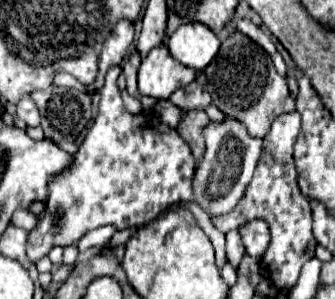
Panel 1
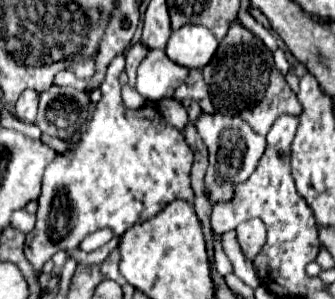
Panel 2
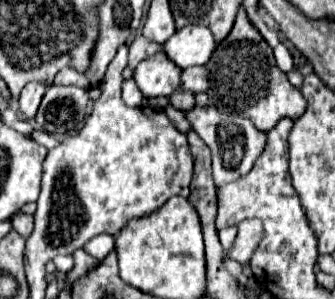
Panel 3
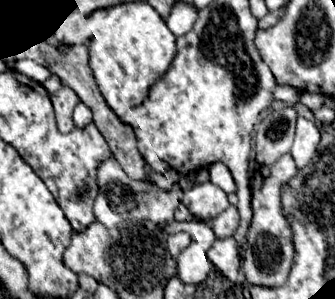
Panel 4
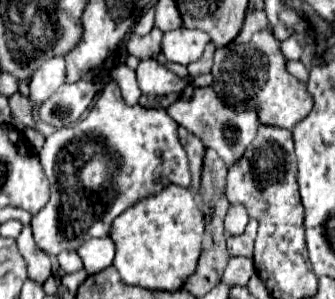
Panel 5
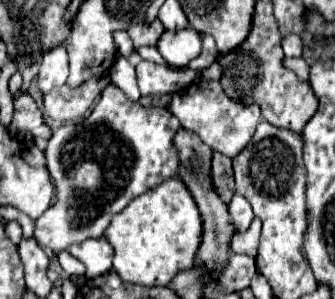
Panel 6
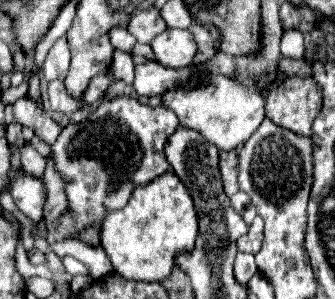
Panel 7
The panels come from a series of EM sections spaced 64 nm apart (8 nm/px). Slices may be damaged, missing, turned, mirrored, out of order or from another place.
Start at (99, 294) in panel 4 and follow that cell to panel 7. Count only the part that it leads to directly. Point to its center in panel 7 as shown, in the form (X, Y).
(292, 41)

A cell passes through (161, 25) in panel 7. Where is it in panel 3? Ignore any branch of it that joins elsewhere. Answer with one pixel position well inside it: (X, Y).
(140, 49)

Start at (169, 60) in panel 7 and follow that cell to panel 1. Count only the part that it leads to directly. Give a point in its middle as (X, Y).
(194, 45)

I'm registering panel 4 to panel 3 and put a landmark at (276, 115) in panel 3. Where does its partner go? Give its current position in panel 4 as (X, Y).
(89, 237)

